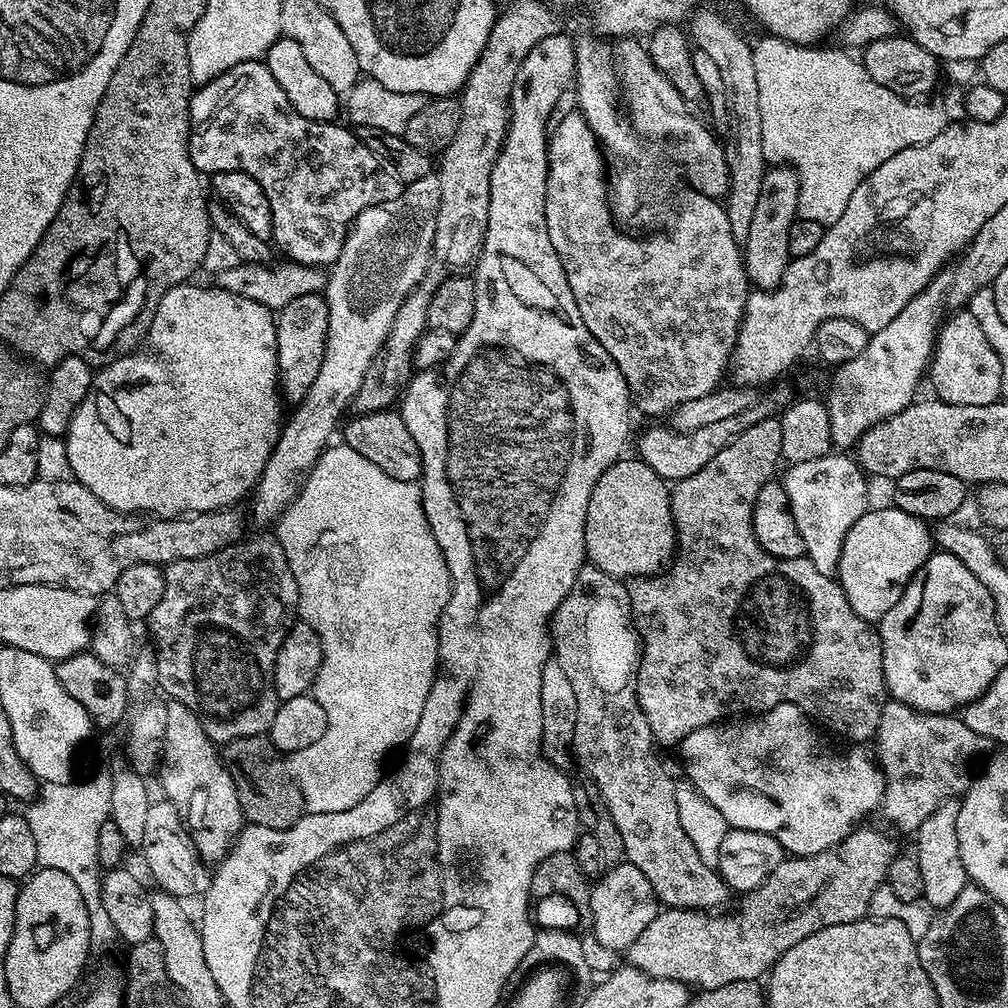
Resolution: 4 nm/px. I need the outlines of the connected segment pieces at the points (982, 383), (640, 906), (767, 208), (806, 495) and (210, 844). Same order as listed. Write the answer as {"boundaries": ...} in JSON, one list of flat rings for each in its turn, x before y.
{"boundaries":[[[956,310,951,315,952,317,948,321,945,319,939,325,936,342,932,350,930,380,932,376,932,388,936,391,933,392,935,399,954,406,986,406,987,404,997,403,1001,399,1002,362,998,358,994,346,990,346,990,341,986,339,986,333,982,331,978,318,974,318,972,312]],[[627,862,618,863,607,869,591,885,590,891,592,893,590,898,591,935,596,936,598,942,602,942,602,946,610,946,610,950,614,950,617,954,623,953,632,945,638,938,638,934,642,934,642,930,646,930,646,926,654,922,657,912,662,908,654,894,654,886,650,886,646,874,642,874,638,866]],[[772,166,762,178,762,194,758,194,758,207,754,209,754,219,750,222,750,234,742,242,744,273,748,276,749,285,760,290,771,290,782,282,782,274,788,268,790,259,790,226,798,219,798,174,791,166]],[[829,454,814,458,814,462,798,462,787,470,789,472,782,476,782,483,792,507,794,522,798,522,798,532,804,540,804,551,822,575,832,576,840,567,842,542,846,534,850,534,850,526,854,526,854,522,869,511,869,477,848,454]],[[168,704,159,776,163,795,186,813,186,832,192,835,190,843,199,852,200,859,208,866,219,864,246,823,240,809,238,784,222,759,221,749,206,734,195,712,184,704]]]}

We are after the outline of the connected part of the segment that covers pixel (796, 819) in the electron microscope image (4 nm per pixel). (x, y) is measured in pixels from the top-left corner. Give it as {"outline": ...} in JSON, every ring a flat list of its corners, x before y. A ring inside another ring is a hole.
{"outline":[[775,704,772,708,759,714,748,714,743,718,732,718,727,722,702,726,694,730,688,737,678,745,680,760,684,763,684,772,688,775,687,783,696,791,701,792,703,796,714,805,726,818,728,825,734,828,744,830,758,830,762,834,770,834,781,844,785,853,792,856,813,856,827,848,833,848,835,844,840,843,848,837,849,832,853,831,862,819,868,808,872,808,881,803,884,799,884,774,880,770,879,763,867,752,867,747,852,746,849,752,839,752,836,748,831,748,818,733,817,729,810,723,810,717,797,706,797,704]]}

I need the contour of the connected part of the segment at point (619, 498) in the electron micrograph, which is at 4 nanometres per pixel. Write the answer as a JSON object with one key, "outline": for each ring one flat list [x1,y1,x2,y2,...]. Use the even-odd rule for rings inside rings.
{"outline":[[628,459,615,460,602,474,602,478,598,478,590,494,590,502,586,506,584,550,591,567,600,568,611,576,617,578,655,576,673,559,676,551,676,529,672,527,670,488,662,477,654,474,650,466,646,466,644,460]]}

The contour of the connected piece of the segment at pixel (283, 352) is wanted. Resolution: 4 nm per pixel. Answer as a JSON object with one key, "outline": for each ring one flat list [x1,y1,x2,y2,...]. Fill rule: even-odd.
{"outline":[[311,292,294,298,285,308,279,309,276,321,276,366,278,369,278,388,285,401,295,406,302,402,306,390,314,386,318,370,322,370,322,358,326,354,326,338,330,310,323,295]]}

